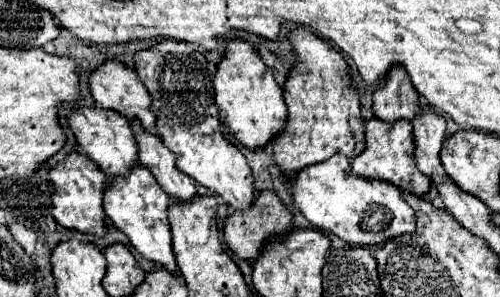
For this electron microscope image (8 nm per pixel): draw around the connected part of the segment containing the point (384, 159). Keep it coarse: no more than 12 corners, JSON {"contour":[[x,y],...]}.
{"contour":[[409,121],[365,123],[353,173],[427,195]]}

